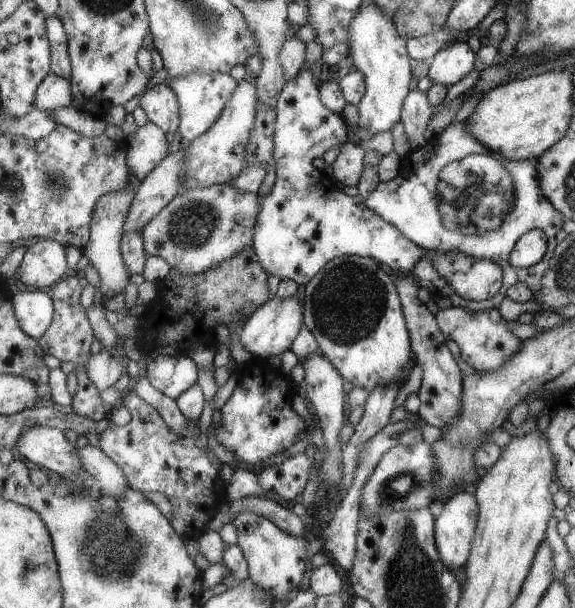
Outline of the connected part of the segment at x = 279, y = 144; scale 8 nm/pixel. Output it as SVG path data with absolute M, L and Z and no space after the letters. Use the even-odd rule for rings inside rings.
M301 68L283 84L274 108L277 112L274 121L275 179L269 191L258 195L260 209L254 223L251 243L258 262L265 268L267 275L293 279L298 285L305 285L333 258L359 256L376 259L389 270L395 271L396 275L403 274L415 282L413 267L419 258L426 255L426 251L407 239L393 224L387 223L379 214L371 211L359 195L343 197L341 189L335 189L336 182L329 173L316 170L311 164L314 158L321 158L329 147L346 142L346 125L340 114L333 113L321 103L318 87L313 83L310 70Z

